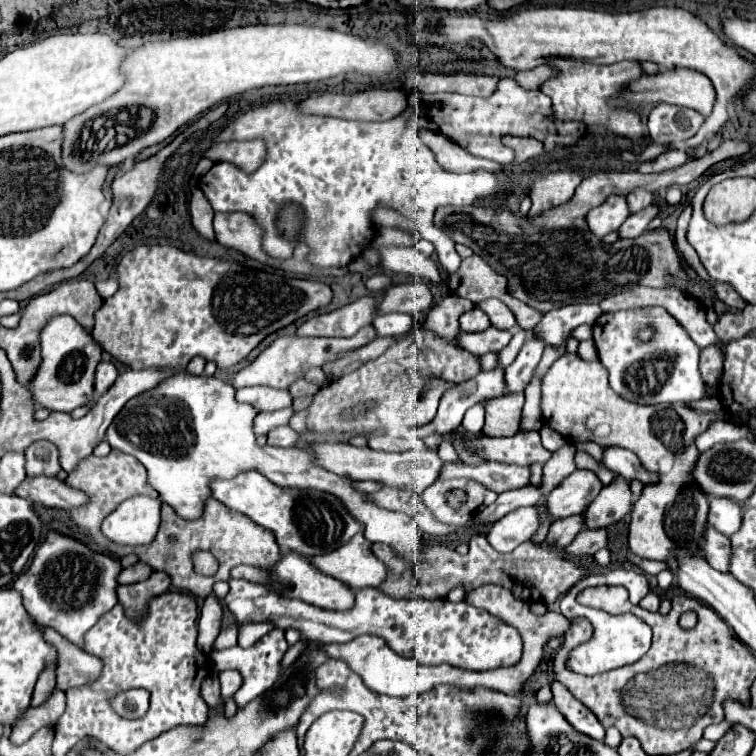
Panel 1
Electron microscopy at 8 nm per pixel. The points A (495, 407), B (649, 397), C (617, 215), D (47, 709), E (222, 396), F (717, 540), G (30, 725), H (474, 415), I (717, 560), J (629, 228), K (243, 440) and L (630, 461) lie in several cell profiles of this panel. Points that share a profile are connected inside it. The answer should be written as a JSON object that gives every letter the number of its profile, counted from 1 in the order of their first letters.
{"A":1,"B":2,"C":3,"D":4,"E":5,"F":6,"G":4,"H":7,"I":6,"J":8,"K":5,"L":9}

